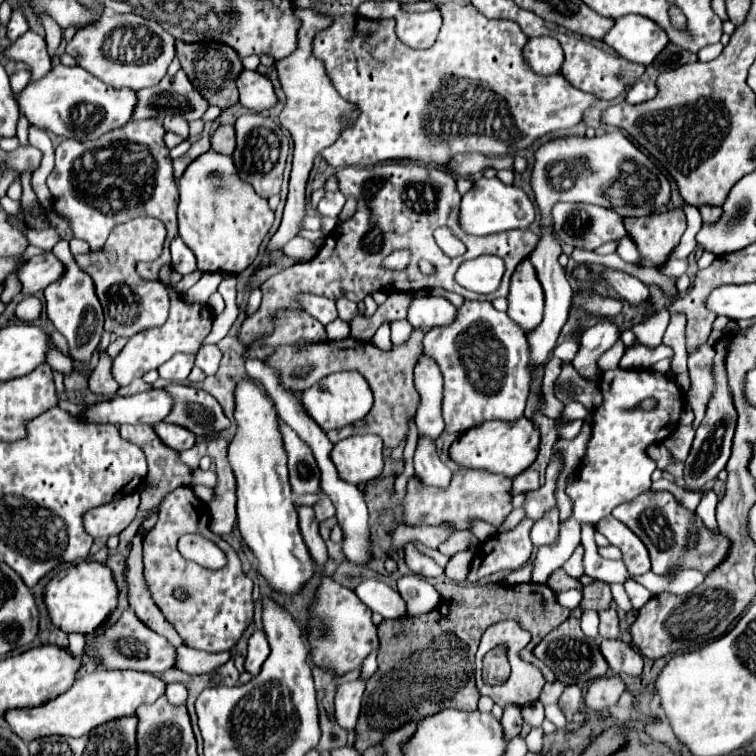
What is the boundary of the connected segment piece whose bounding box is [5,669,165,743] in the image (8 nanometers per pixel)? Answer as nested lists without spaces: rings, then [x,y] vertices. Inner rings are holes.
[[[97,669],[89,675],[79,677],[67,693],[59,695],[57,699],[45,705],[9,709],[5,713],[5,721],[25,743],[39,737],[47,737],[47,735],[83,737],[101,723],[113,721],[123,715],[133,715],[137,707],[143,703],[155,703],[163,693],[165,693],[165,683],[151,673]]]

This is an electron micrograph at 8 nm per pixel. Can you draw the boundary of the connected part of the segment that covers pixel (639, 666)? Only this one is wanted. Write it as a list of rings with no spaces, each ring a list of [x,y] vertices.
[[[607,639],[601,641],[601,653],[607,659],[613,673],[629,673],[633,677],[641,675],[643,671],[643,655],[631,643],[621,639]]]

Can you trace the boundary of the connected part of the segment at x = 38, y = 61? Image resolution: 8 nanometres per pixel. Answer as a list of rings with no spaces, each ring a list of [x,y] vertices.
[[[27,31],[9,47],[3,49],[3,55],[13,61],[21,61],[32,69],[30,83],[43,78],[51,71],[51,59],[45,49],[45,39],[33,31]]]

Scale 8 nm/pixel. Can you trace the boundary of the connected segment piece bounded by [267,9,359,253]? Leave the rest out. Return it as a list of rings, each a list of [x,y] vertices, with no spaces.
[[[299,9],[299,17],[301,17],[303,23],[301,23],[301,29],[299,29],[297,51],[289,55],[289,59],[287,59],[289,63],[275,63],[275,67],[279,71],[281,87],[283,87],[285,97],[287,97],[285,107],[279,115],[279,123],[291,133],[291,137],[295,141],[295,153],[293,153],[289,197],[287,197],[283,221],[279,225],[279,231],[271,237],[271,241],[267,245],[267,253],[279,253],[285,247],[287,241],[291,241],[293,237],[297,237],[303,231],[303,219],[307,215],[307,191],[305,189],[307,189],[309,173],[313,169],[313,161],[325,147],[335,143],[339,139],[341,131],[347,125],[351,125],[355,121],[355,117],[359,115],[359,107],[351,105],[349,101],[343,101],[339,97],[339,93],[331,85],[331,79],[327,77],[325,65],[311,53],[311,39],[315,37],[315,33],[333,25],[335,17],[333,15],[321,15],[313,9]]]

